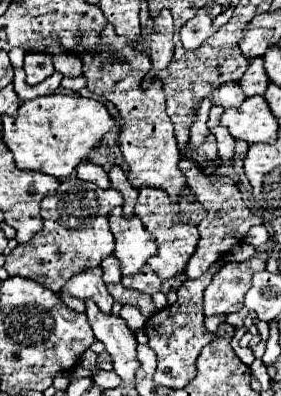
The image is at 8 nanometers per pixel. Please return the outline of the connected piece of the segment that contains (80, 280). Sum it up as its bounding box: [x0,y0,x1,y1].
[61,267,113,313]

